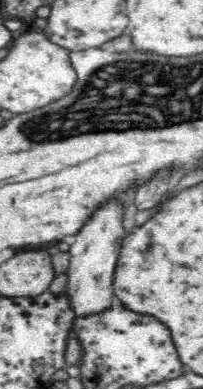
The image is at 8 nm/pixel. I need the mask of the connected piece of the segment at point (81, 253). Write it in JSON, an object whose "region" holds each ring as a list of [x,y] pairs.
{"region":[[[120,201],[108,203],[100,211],[94,213],[94,217],[82,227],[82,231],[74,237],[74,245],[70,247],[69,269],[67,271],[68,285],[65,296],[69,299],[70,308],[74,310],[76,319],[84,319],[84,316],[93,316],[109,310],[115,305],[114,273],[124,239],[124,227],[122,227],[122,215],[124,207]]]}

